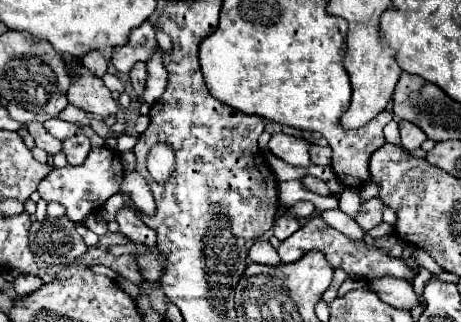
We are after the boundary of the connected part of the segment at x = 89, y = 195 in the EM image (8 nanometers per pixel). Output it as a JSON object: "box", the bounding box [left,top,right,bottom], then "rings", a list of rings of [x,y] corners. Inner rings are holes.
{"box":[37,148,123,222],"rings":[[[93,148],[85,160],[85,164],[73,168],[53,168],[41,182],[37,192],[47,202],[61,202],[67,208],[67,218],[73,222],[83,222],[83,218],[91,212],[97,212],[103,202],[119,192],[123,180],[123,166],[119,160],[119,154],[107,150],[107,148]]]}

